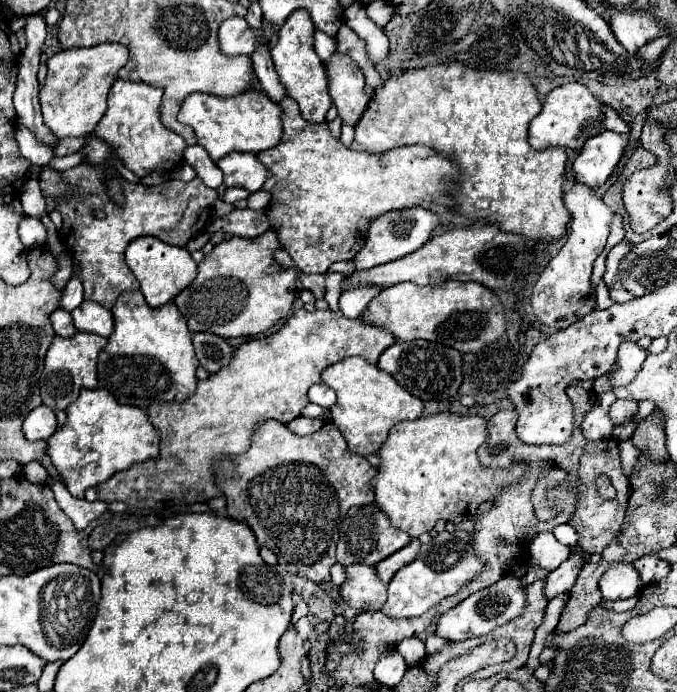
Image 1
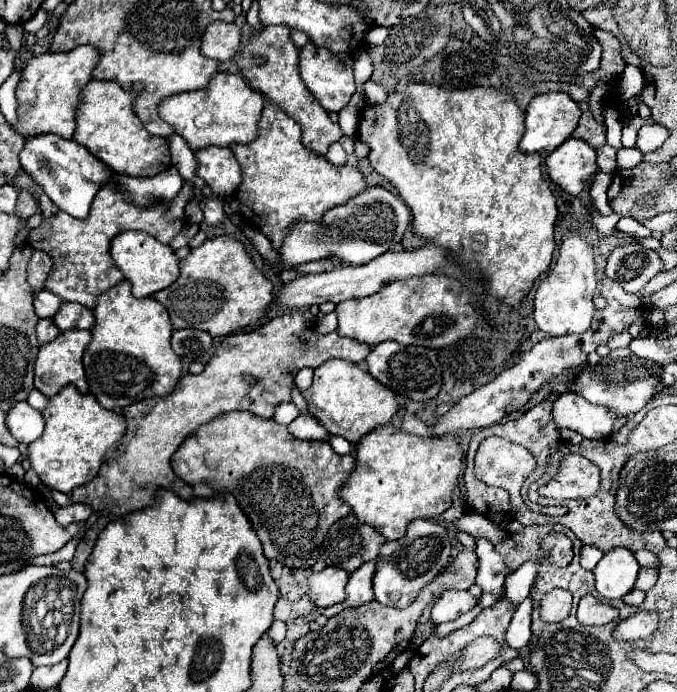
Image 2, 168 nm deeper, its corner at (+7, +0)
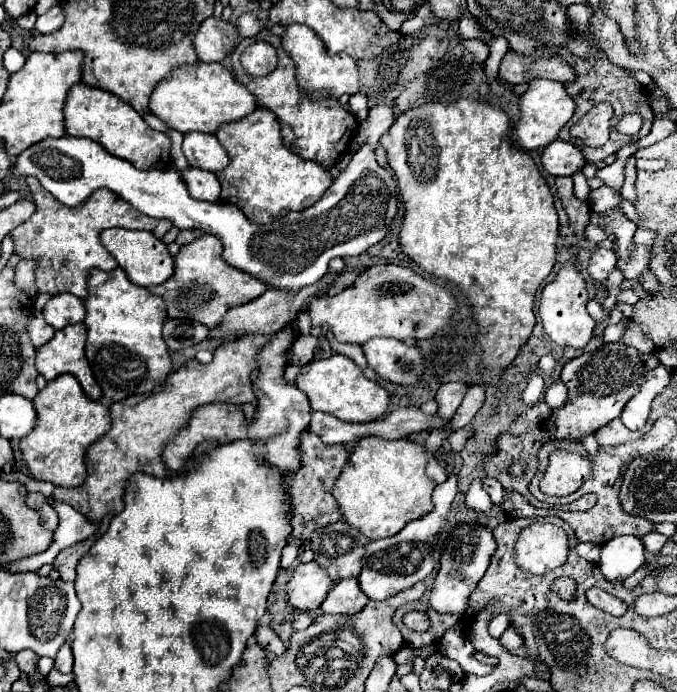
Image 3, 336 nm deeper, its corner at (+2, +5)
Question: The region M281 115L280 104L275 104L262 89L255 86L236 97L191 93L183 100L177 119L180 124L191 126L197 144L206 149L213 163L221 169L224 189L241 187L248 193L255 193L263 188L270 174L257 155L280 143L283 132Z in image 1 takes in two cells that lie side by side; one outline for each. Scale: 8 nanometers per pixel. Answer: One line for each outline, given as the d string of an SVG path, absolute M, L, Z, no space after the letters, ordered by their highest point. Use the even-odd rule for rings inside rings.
M258 86L236 97L215 96L207 93L191 93L181 104L177 119L180 124L191 126L197 144L217 163L229 153L253 153L276 147L282 137L282 109Z
M229 153L216 164L224 177L224 189L241 187L248 193L255 193L263 188L270 174L269 169L253 153Z

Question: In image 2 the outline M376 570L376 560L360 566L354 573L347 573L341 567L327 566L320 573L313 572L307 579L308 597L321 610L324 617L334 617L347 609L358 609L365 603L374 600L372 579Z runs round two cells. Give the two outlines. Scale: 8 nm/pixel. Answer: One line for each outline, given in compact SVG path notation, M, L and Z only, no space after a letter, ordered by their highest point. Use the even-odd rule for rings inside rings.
M376 560L369 561L360 566L350 575L345 587L345 598L341 603L324 608L321 615L324 617L334 617L338 613L347 609L358 609L365 603L374 600L372 589L372 579L376 570Z
M327 566L320 573L313 572L307 579L308 597L319 610L341 603L351 573L341 567Z

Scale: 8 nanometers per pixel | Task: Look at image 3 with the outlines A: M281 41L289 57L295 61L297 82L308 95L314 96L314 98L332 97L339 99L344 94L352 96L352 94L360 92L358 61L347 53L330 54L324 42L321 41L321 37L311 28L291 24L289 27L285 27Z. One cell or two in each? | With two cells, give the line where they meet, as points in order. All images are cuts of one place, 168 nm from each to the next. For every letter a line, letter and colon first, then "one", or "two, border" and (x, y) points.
A: one

